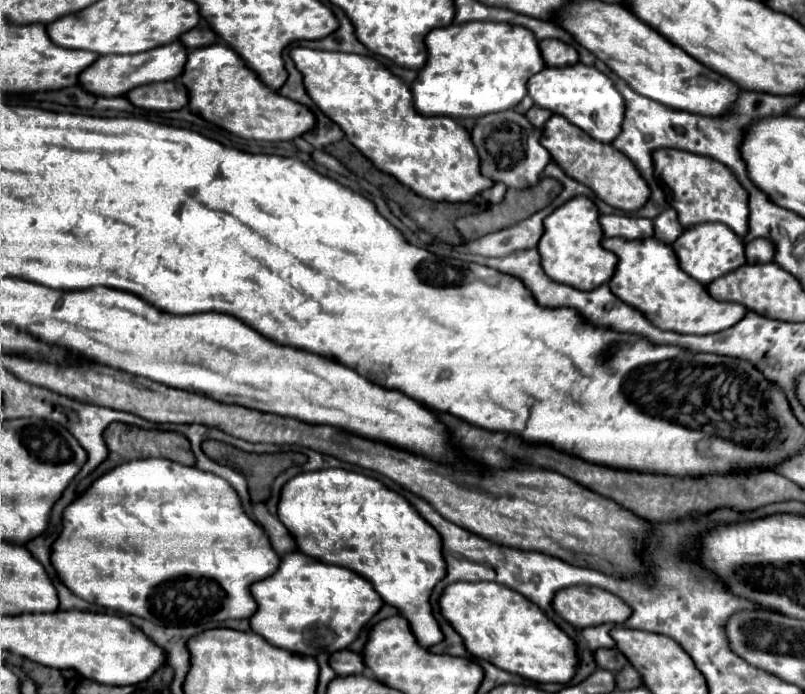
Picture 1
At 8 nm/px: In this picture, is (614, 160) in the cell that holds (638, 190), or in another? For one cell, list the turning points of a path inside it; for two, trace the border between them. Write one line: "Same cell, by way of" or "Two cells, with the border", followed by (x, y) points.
Same cell, by way of (640, 188), (632, 178)

